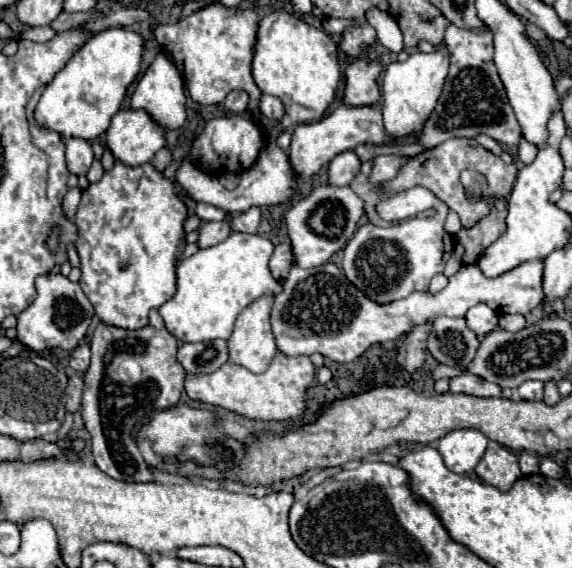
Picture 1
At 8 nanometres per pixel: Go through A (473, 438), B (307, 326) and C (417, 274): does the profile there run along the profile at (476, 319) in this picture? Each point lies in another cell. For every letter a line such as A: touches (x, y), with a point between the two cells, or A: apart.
A: apart
B: touches (486, 305)
C: apart

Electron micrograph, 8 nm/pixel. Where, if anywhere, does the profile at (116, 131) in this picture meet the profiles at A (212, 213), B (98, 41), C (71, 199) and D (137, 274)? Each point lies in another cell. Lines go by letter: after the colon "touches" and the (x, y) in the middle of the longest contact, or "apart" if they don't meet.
A: apart
B: touches (109, 122)
C: apart
D: touches (131, 166)

